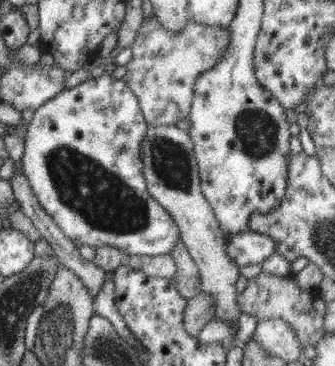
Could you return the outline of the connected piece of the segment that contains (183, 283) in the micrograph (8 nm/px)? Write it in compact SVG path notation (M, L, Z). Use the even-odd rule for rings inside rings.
M180 238L172 249L170 256L177 266L173 278L177 282L178 293L185 299L191 299L201 293L201 276L198 267Z

